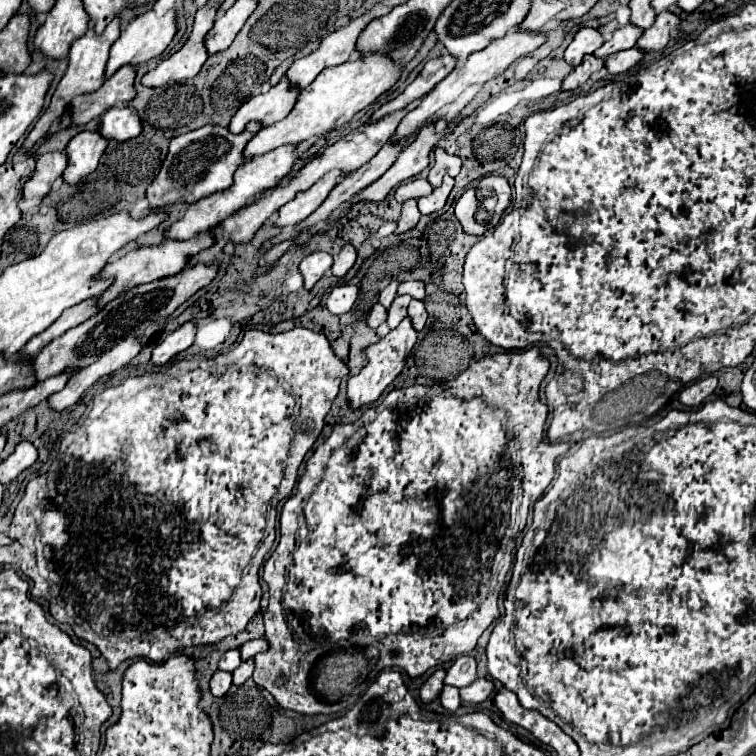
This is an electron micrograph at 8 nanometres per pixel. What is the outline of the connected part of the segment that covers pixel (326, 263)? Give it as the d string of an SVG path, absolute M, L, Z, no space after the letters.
M313 252L309 256L303 258L303 262L299 264L299 270L305 278L305 288L311 290L317 280L331 268L333 264L333 256L329 252Z

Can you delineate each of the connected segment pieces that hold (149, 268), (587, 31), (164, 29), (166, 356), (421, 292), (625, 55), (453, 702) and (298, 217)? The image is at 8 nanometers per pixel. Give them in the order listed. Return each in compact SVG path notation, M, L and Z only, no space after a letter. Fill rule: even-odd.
M203 232L203 234L199 234L199 236L195 236L195 238L187 240L187 242L165 240L165 242L161 242L159 246L137 248L137 250L127 252L127 254L121 256L119 260L109 262L109 264L105 266L105 270L101 270L101 276L99 276L99 278L101 278L101 280L113 280L113 282L111 282L109 290L105 290L105 294L99 296L97 306L103 308L109 300L115 300L117 296L125 294L129 288L135 288L135 286L139 286L139 284L147 284L147 282L161 280L161 278L165 278L165 276L173 276L173 274L177 274L179 270L185 268L189 256L193 256L193 254L197 254L197 252L209 248L211 244L213 244L213 238L209 236L209 232Z
M581 28L577 34L575 34L575 38L573 38L573 42L567 46L567 50L565 50L565 60L571 64L571 66L579 66L581 64L581 60L583 60L583 56L585 54L593 54L599 46L603 46L603 36L597 32L597 30L593 30L593 28Z
M147 12L137 16L129 26L121 32L119 40L111 46L109 62L107 62L107 76L115 74L123 64L141 64L149 62L169 46L177 32L175 26L175 12L167 12L165 16L157 18L155 12Z
M185 322L183 326L179 326L173 334L169 334L155 350L153 350L153 356L151 356L151 364L155 366L163 366L167 364L173 356L177 356L179 352L187 350L193 340L195 340L195 324L193 322Z
M413 280L413 282L401 282L397 294L409 294L411 298L423 300L423 298L425 298L425 284L419 282L419 280Z
M633 46L629 50L621 50L621 52L611 54L609 58L605 58L605 68L611 74L619 74L619 72L625 72L625 70L633 68L643 56L645 56L645 52L637 50L637 46Z
M445 686L445 690L441 692L439 696L441 704L449 710L449 712L455 712L459 706L461 706L461 698L459 698L459 688L453 688L453 686Z
M337 170L325 174L309 190L303 190L301 194L297 194L297 198L293 198L285 206L281 206L281 210L277 210L275 226L287 228L287 226L295 226L295 224L303 222L309 214L313 214L323 204L323 200L331 192L331 188L337 184L339 176L343 176L343 174Z

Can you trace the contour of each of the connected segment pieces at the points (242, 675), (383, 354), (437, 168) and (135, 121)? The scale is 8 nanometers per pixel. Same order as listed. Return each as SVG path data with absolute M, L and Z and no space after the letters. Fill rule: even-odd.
M245 660L235 672L233 672L233 684L241 686L245 680L249 680L253 674L253 660Z
M405 318L395 330L391 330L385 338L381 338L379 342L371 344L365 348L365 360L367 364L361 368L361 372L357 376L351 376L347 382L347 398L349 398L349 408L355 412L363 406L371 406L373 402L379 400L379 396L383 394L383 390L403 372L407 356L411 354L413 346L417 342L417 330L413 330L413 324Z
M435 148L435 164L431 166L427 180L437 188L437 186L441 186L445 174L455 178L459 174L459 170L461 170L461 158L459 156L451 156L443 148Z
M123 106L123 108L109 108L103 116L101 116L101 124L99 124L99 134L105 136L107 140L131 140L135 136L141 134L141 120L137 110L133 110L131 106Z

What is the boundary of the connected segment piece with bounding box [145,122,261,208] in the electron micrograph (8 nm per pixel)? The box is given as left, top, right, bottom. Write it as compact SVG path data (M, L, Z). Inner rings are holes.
M251 122L245 132L231 134L227 128L221 126L203 126L193 132L175 136L169 146L169 154L157 174L157 178L147 188L149 208L169 206L177 202L193 204L213 192L227 190L233 184L233 174L237 166L243 162L243 148L247 142L261 130L259 124Z

